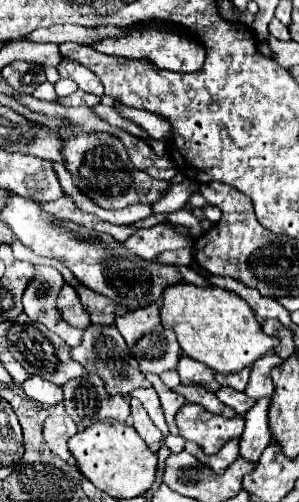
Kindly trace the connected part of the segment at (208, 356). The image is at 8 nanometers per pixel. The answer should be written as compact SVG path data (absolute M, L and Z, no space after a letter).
M184 282L168 286L168 290L162 294L160 322L164 328L174 330L180 348L190 358L200 360L202 364L222 374L252 366L254 360L270 354L278 344L278 338L266 336L260 330L254 312L238 294L218 286L194 286Z

